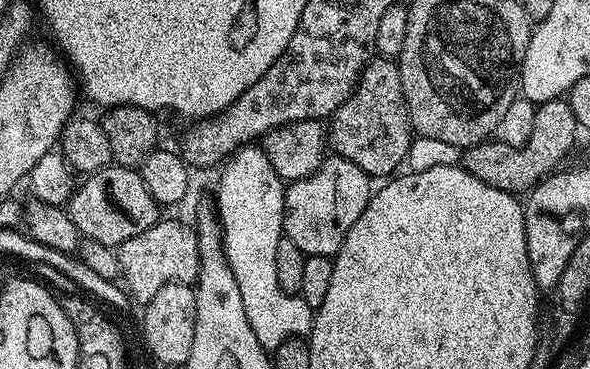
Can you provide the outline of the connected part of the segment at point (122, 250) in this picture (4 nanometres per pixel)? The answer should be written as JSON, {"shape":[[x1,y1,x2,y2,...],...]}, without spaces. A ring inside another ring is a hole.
{"shape":[[169,218,159,220,147,232,131,236,122,246,116,247,120,277,127,287,128,295,138,307,145,307,155,292,172,282,196,283,199,276,199,244,197,231,185,222],[125,280,125,281,124,281]]}

